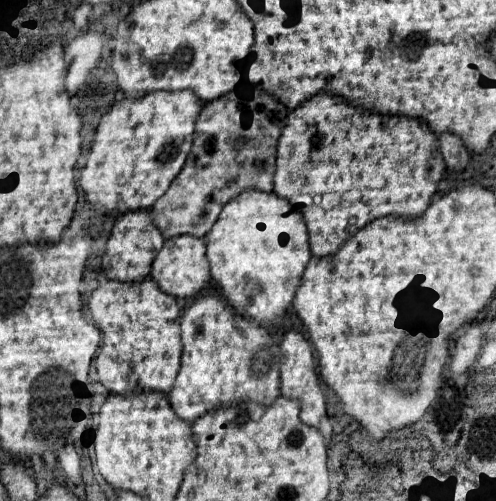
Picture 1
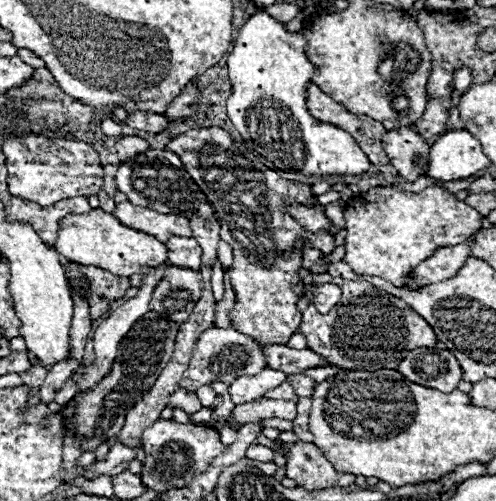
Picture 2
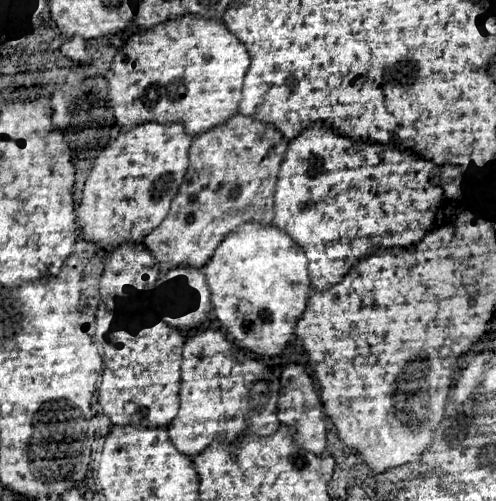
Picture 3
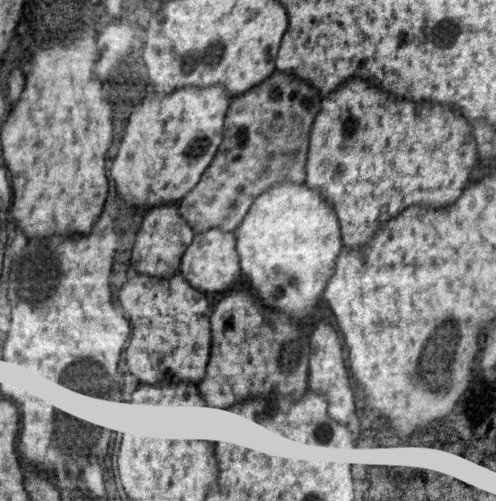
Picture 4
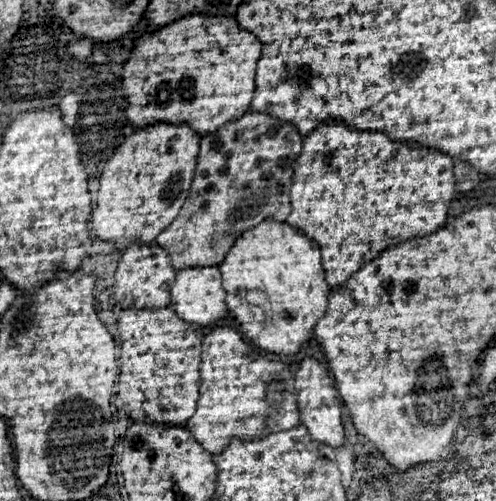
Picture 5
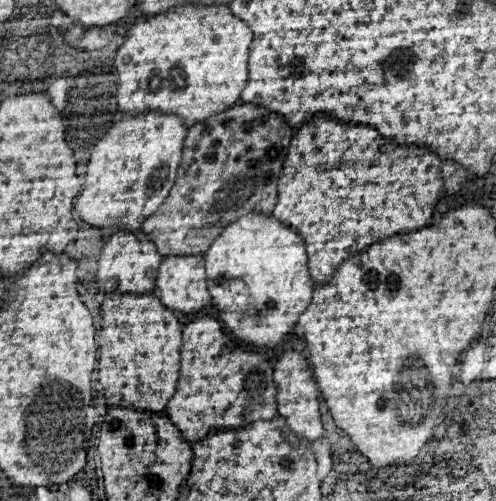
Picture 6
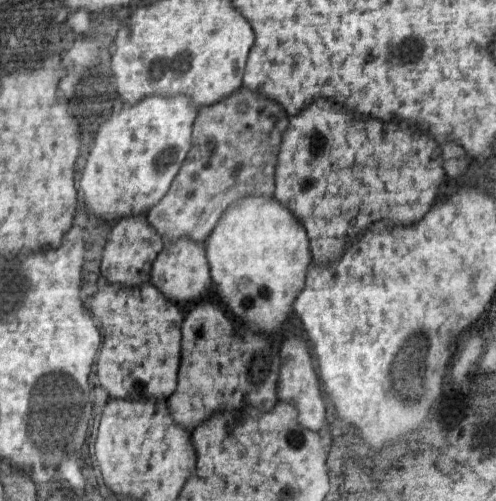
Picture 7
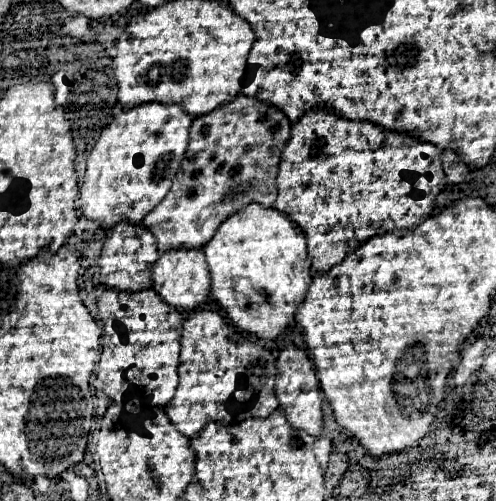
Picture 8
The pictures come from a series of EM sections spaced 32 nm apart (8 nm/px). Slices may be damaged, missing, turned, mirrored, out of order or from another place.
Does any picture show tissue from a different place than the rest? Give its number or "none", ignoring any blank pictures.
2

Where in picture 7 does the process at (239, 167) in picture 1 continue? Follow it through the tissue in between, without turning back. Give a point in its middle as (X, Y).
(235, 144)

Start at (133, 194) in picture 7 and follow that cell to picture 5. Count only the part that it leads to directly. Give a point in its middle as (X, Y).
(143, 190)

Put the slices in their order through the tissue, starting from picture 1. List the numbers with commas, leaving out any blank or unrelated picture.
1, 4, 7, 3, 8, 5, 6

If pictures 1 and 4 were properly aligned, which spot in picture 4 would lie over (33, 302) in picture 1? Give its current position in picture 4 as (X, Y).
(63, 291)

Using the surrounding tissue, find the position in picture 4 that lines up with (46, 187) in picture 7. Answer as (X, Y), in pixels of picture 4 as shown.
(78, 174)

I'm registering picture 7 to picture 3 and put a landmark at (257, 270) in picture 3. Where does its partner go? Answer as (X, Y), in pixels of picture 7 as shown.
(258, 248)

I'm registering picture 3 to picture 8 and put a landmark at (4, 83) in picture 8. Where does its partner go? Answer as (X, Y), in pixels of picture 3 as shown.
(1, 109)

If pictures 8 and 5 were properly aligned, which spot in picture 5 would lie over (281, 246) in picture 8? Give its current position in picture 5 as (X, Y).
(296, 257)

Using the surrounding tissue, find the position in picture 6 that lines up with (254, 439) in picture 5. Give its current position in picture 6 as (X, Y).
(232, 426)

